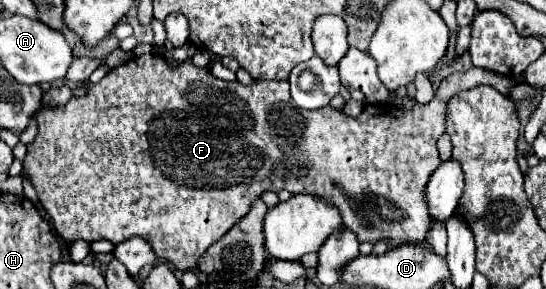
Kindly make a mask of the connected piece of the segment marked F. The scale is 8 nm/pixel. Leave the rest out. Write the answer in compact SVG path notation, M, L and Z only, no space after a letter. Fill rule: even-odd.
M157 54L133 56L127 64L119 66L119 68L113 68L101 82L97 82L97 84L85 82L85 90L87 90L85 96L81 96L81 98L73 96L63 108L47 108L47 110L41 108L35 114L37 124L39 124L39 132L37 132L35 140L27 146L27 156L23 160L23 176L37 190L41 206L49 214L55 232L65 240L67 246L71 246L77 240L85 240L85 242L109 240L113 244L121 244L121 242L125 242L125 240L129 240L133 236L139 236L139 238L149 242L149 246L153 248L153 252L155 252L155 256L159 260L167 260L179 270L193 270L197 266L197 260L201 258L201 254L213 242L217 242L237 220L241 220L249 212L249 206L251 206L251 202L255 198L259 198L265 190L279 192L281 188L287 188L291 194L315 194L315 196L321 196L323 200L331 202L339 210L339 214L343 218L343 224L351 232L357 234L359 242L375 244L377 240L387 238L391 246L399 246L403 242L415 244L415 242L423 242L425 232L429 230L429 224L431 224L431 218L427 214L427 204L425 204L425 192L423 190L425 190L425 184L427 184L431 172L441 164L435 142L447 130L445 128L445 108L447 108L449 100L457 92L465 92L465 90L475 88L479 84L489 84L489 86L497 88L497 92L501 92L505 96L509 96L511 88L515 86L515 82L509 76L501 76L497 72L489 72L489 70L481 70L481 68L469 68L467 72L457 72L457 74L447 76L439 84L439 88L437 88L437 92L435 92L435 96L433 96L433 100L429 104L415 104L413 110L399 110L399 108L389 106L389 104L367 104L357 118L349 118L349 116L345 116L343 112L339 112L339 110L335 110L331 106L325 106L325 108L319 108L319 110L309 110L309 112L293 106L293 100L289 96L289 82L287 80L281 80L281 82L267 82L267 80L259 82L259 80L255 80L251 86L245 86L245 84L239 84L237 80L235 82L223 82L223 80L211 76L207 68L197 68L189 60L183 66L179 66L175 70L169 70L165 58L159 58ZM363 124L373 124L373 126L369 126L371 132L373 132L371 134L373 140L375 140L375 134L377 134L377 140L373 144L369 140L363 142ZM363 150L379 150L379 156L375 156L375 160L373 160L375 164L371 164L371 168L363 168ZM277 168L283 168L285 174L287 174L283 182L273 182L271 180L273 174L277 172Z

